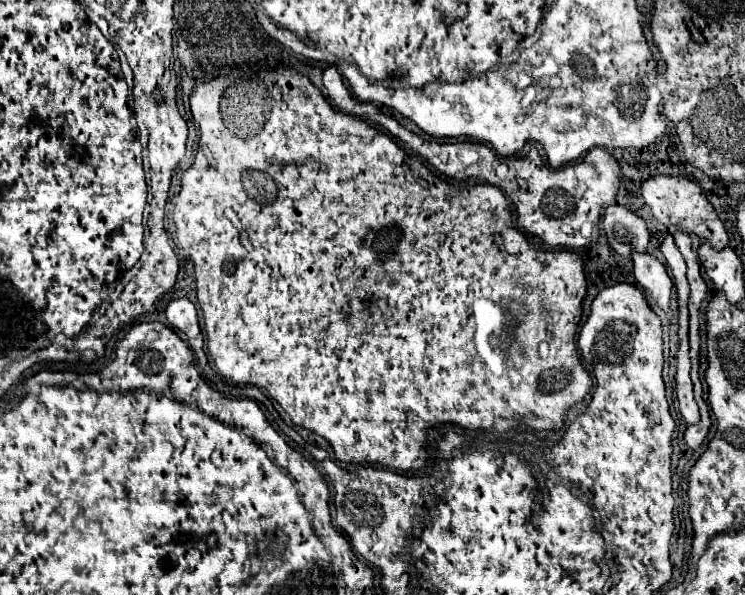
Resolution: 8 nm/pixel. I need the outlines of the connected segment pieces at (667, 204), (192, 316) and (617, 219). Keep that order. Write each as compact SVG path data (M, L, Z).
M656 175L642 183L642 197L658 223L694 233L698 235L698 239L710 241L712 247L716 249L722 249L728 245L728 235L720 217L716 215L712 203L706 199L704 191L694 181L686 177L674 177L674 175Z
M188 299L170 301L168 307L166 307L166 317L168 317L168 323L174 329L178 329L186 335L186 341L192 347L194 355L198 357L198 363L200 363L206 379L212 383L212 367L208 365L206 353L204 353L204 347L202 347L204 339L202 339L202 333L200 333L200 327L198 327L198 313L196 313L194 303L190 303Z
M608 205L604 211L602 227L606 231L608 243L616 253L630 255L632 251L646 251L650 233L644 219L634 211L620 205Z

